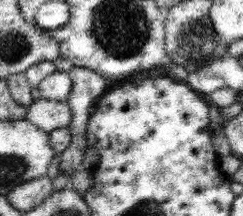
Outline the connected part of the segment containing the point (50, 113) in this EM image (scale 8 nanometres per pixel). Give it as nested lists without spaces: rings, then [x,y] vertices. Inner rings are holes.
[[[41,98],[27,107],[26,120],[49,134],[55,129],[67,128],[73,120],[73,113],[65,102]]]

